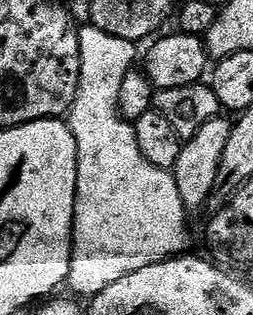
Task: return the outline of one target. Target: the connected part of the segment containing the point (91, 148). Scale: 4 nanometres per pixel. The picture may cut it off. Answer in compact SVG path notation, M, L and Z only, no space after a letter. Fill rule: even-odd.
M89 23L80 28L79 42L79 90L69 114L71 134L77 139L77 195L75 228L71 230L71 266L65 285L80 293L75 294L80 298L90 299L105 291L109 283L117 283L117 279L125 279L125 275L133 275L133 271L141 271L141 267L182 254L187 245L189 211L183 205L181 191L177 191L174 172L153 167L153 163L141 155L134 124L119 114L121 82L133 71L136 42L105 35L105 31L97 31Z

